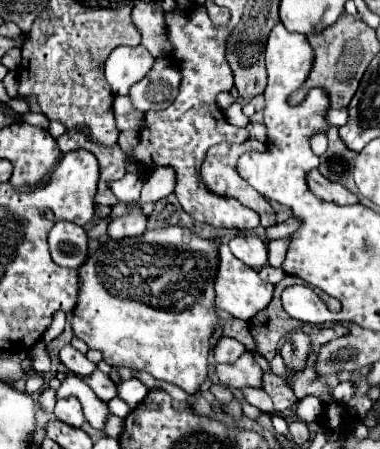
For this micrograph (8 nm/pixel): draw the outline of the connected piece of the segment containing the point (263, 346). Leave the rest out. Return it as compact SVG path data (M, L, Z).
M286 275L277 286L275 286L275 296L271 300L271 304L261 310L261 314L257 314L249 324L253 324L251 334L257 342L257 350L267 358L273 360L275 356L275 344L287 334L291 332L291 328L297 328L299 324L295 320L289 318L289 314L283 310L281 306L281 294L287 286L308 284L297 276Z

